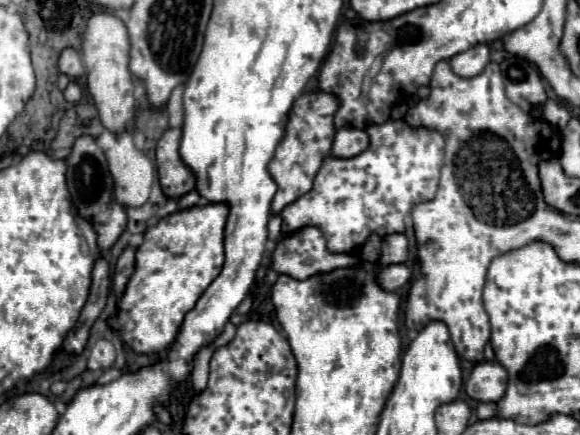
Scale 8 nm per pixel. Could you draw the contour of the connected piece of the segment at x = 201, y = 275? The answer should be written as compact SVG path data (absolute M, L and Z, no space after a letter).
M209 203L205 207L191 207L185 211L171 213L145 231L145 241L141 247L137 247L135 271L119 301L119 309L107 321L109 327L119 333L121 341L129 345L129 349L133 349L135 353L149 355L149 353L161 353L173 343L185 313L189 313L195 307L197 299L203 295L203 291L209 287L209 283L219 275L223 267L223 225L227 213L229 213L227 205Z

